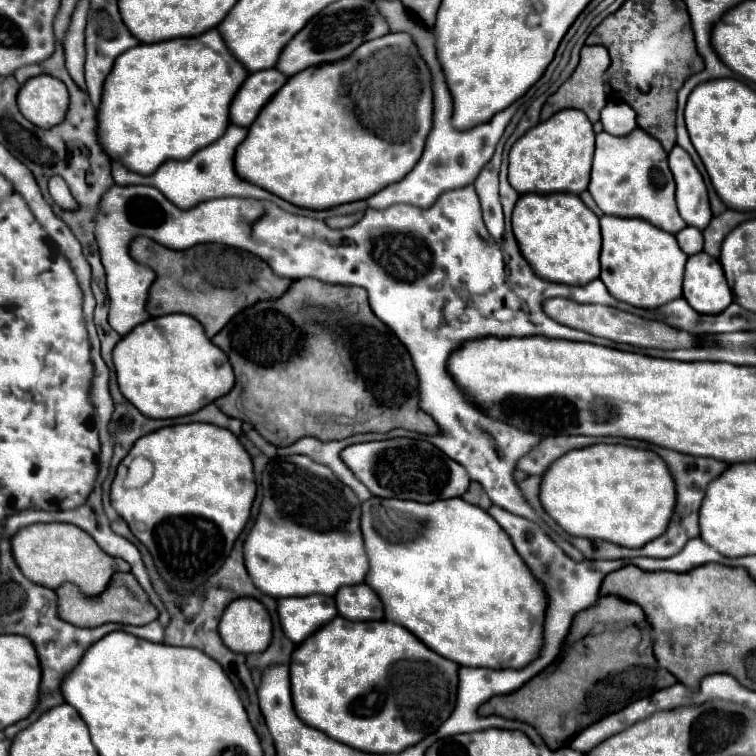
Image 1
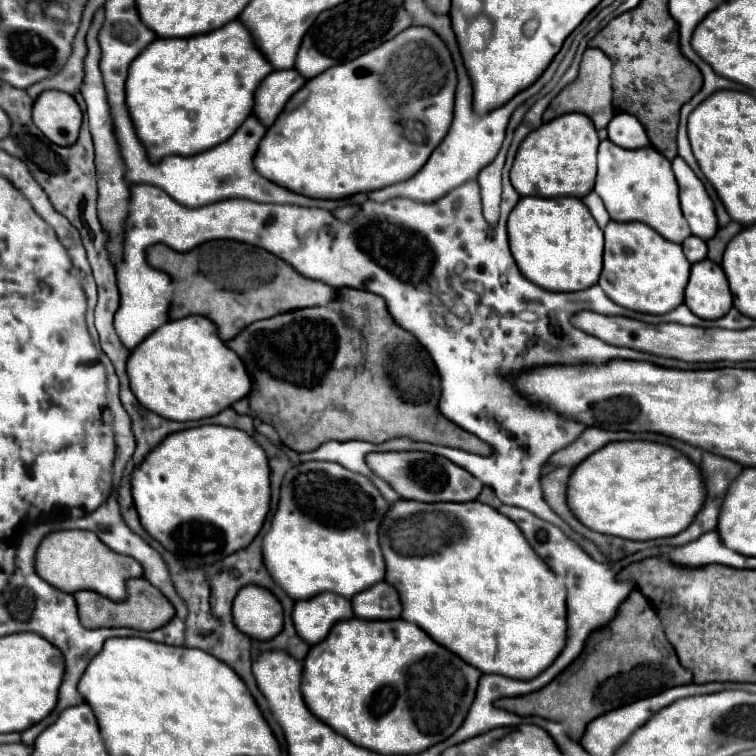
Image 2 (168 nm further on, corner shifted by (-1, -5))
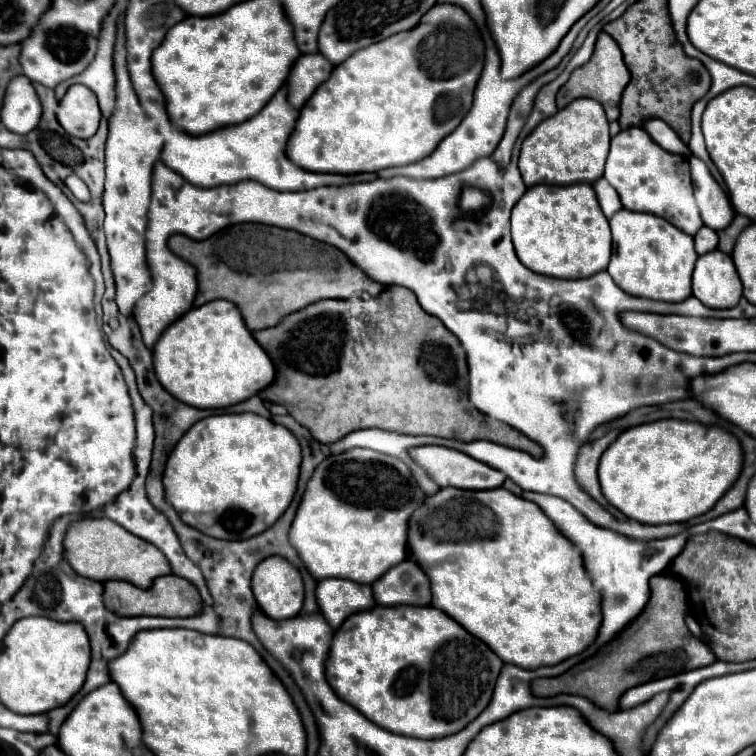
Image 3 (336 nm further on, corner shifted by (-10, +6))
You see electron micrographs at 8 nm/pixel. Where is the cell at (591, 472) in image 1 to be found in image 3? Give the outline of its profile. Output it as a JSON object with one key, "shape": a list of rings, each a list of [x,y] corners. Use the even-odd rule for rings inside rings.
{"shape":[[[670,418],[624,430],[602,454],[598,462],[598,482],[608,504],[620,510],[626,518],[642,524],[676,524],[706,514],[734,484],[740,468],[742,448],[730,432]]]}

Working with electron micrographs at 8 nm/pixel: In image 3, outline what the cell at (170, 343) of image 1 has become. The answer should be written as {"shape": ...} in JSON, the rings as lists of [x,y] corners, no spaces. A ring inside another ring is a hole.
{"shape":[[[214,300],[214,302],[206,302],[200,308],[188,310],[182,318],[178,318],[162,332],[152,352],[154,352],[154,372],[158,372],[158,382],[172,396],[196,408],[226,408],[238,404],[258,394],[274,380],[272,360],[266,356],[262,348],[258,348],[258,342],[244,326],[238,308],[228,300]]]}

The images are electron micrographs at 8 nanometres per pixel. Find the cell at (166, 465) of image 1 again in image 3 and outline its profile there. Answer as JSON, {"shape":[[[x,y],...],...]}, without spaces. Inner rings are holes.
{"shape":[[[244,412],[244,414],[218,414],[218,416],[208,416],[204,420],[198,420],[174,446],[174,450],[170,452],[166,466],[164,466],[164,476],[162,476],[162,484],[164,484],[164,498],[166,502],[178,512],[180,520],[184,524],[188,524],[190,528],[198,528],[202,534],[206,536],[214,536],[218,540],[244,540],[250,536],[256,536],[260,532],[264,532],[266,528],[270,528],[280,514],[290,506],[292,496],[296,492],[296,482],[298,482],[298,472],[300,472],[300,444],[296,440],[296,436],[286,430],[280,424],[270,422],[268,418],[262,418],[258,414],[252,412]]]}

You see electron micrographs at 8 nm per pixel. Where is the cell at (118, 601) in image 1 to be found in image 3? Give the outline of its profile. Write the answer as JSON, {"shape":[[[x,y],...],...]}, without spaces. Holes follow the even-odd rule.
{"shape":[[[160,576],[146,590],[136,588],[134,584],[122,580],[110,580],[104,584],[104,604],[118,616],[168,616],[168,618],[184,618],[194,616],[202,610],[202,600],[198,590],[184,578],[178,576]]]}

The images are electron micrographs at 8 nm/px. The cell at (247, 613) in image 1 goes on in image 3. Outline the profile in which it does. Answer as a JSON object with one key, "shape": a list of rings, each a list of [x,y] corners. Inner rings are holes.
{"shape":[[[270,556],[256,566],[252,592],[260,610],[272,620],[294,618],[304,600],[304,586],[298,570],[278,556]]]}

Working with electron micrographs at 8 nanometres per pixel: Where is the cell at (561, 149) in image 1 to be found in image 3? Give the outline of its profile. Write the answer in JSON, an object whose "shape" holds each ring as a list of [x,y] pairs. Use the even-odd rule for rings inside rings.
{"shape":[[[578,98],[534,128],[534,132],[522,142],[518,168],[526,186],[592,184],[604,176],[609,147],[609,121],[602,104],[590,98]]]}

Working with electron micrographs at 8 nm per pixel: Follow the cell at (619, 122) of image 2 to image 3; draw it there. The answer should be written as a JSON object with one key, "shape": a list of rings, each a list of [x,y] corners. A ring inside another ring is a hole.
{"shape":[[[650,118],[650,120],[644,120],[642,122],[642,128],[656,140],[656,144],[660,144],[664,150],[668,152],[674,152],[674,154],[682,154],[682,156],[688,156],[690,150],[688,146],[678,138],[678,134],[668,126],[664,124],[662,120],[656,120],[656,118]]]}

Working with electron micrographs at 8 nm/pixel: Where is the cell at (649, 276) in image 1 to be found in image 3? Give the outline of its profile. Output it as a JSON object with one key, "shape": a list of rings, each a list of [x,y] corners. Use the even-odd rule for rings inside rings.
{"shape":[[[624,208],[610,218],[610,228],[614,252],[606,272],[626,294],[662,302],[682,302],[692,294],[690,278],[698,254],[690,234],[654,214],[640,214]]]}

